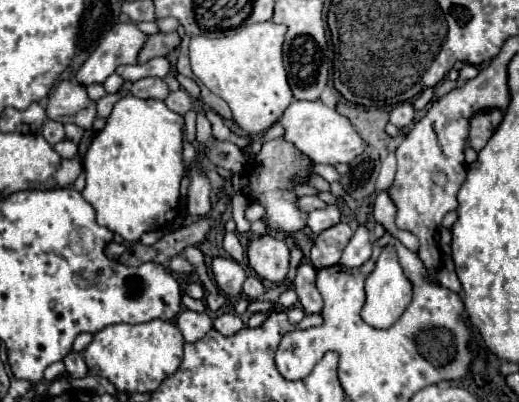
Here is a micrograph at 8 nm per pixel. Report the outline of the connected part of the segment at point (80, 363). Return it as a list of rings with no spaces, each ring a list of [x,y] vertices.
[[[70,351],[66,357],[64,357],[64,365],[66,365],[66,371],[72,375],[72,377],[84,377],[88,373],[88,367],[82,359],[80,353],[76,351]]]

